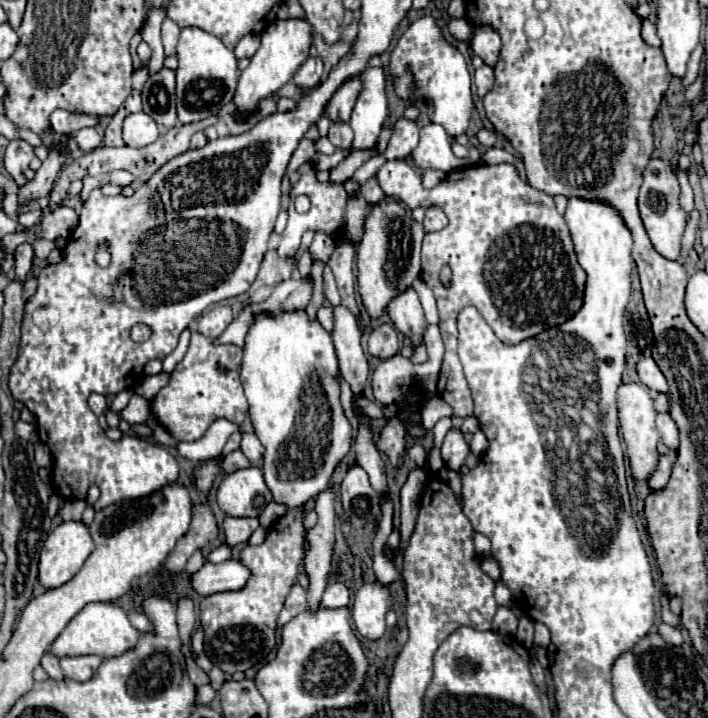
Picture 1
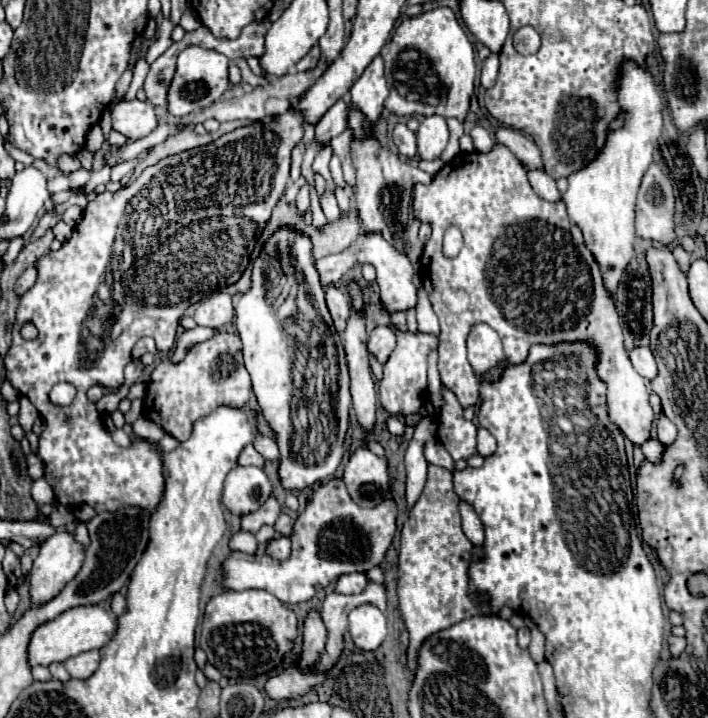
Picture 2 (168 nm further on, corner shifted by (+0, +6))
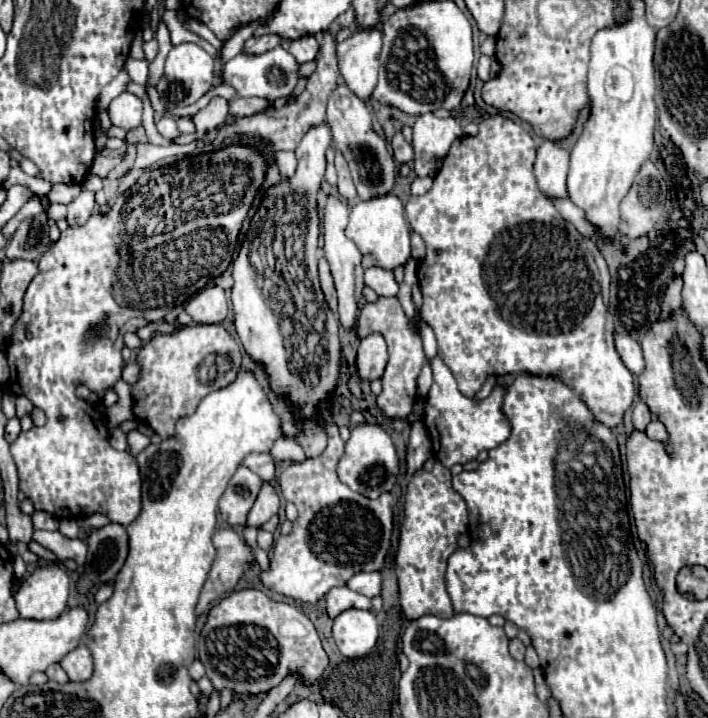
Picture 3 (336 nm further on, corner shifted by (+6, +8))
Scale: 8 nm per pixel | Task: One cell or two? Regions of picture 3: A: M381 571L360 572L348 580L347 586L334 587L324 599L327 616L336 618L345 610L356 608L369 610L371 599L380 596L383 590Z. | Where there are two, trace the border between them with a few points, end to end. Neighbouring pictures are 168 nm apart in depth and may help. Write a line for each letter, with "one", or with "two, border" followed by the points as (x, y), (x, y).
A: two, border (347, 584), (355, 591), (371, 598)

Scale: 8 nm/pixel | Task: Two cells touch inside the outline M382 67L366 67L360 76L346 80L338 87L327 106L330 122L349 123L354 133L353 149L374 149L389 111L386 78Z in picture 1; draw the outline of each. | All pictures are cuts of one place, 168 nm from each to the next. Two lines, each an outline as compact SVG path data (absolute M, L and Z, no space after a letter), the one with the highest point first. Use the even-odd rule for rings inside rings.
M366 67L361 73L362 91L352 109L349 126L354 133L353 149L374 149L389 111L386 78L382 67Z
M360 76L346 80L338 87L327 106L330 122L350 123L352 109L356 104L358 94L362 91Z

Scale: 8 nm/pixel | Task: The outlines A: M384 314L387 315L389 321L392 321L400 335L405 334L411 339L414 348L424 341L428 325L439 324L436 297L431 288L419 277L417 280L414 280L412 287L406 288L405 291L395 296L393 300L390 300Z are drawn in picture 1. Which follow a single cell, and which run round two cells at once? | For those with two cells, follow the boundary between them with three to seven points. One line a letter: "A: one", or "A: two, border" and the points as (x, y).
A: two, border (410, 287), (417, 294), (423, 311), (423, 317), (428, 324)

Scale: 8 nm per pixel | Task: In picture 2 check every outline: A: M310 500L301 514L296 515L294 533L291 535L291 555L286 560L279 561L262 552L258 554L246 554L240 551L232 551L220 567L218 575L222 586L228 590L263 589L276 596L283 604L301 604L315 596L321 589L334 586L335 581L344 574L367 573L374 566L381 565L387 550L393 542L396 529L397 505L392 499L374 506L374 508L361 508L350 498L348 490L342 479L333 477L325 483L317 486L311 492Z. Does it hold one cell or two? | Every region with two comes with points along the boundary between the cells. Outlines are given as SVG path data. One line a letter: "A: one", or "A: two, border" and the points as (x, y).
A: one

